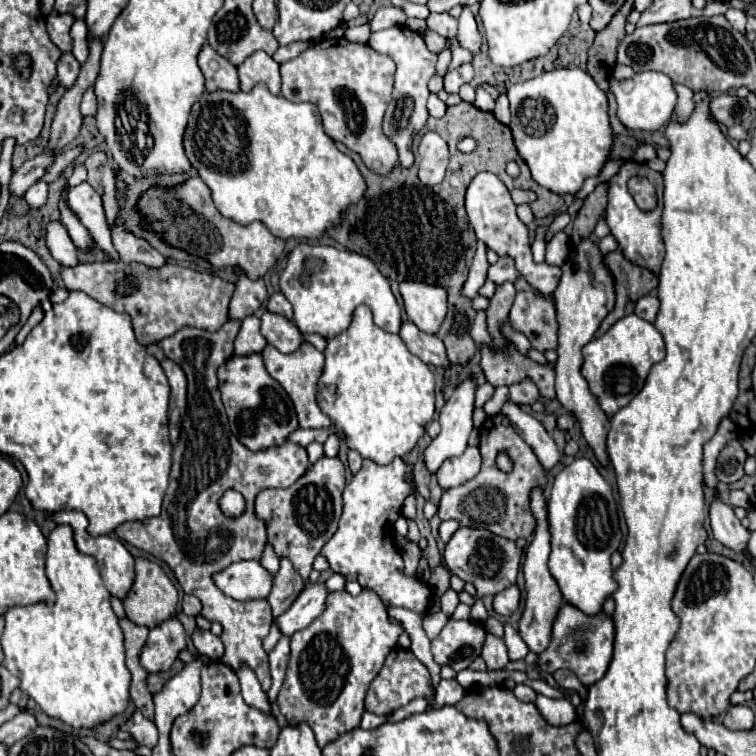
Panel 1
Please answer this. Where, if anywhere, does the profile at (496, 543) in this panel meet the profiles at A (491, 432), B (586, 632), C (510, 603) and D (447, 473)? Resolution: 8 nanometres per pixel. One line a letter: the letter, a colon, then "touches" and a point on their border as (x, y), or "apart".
A: touches (488, 531)
B: apart
C: touches (503, 589)
D: apart

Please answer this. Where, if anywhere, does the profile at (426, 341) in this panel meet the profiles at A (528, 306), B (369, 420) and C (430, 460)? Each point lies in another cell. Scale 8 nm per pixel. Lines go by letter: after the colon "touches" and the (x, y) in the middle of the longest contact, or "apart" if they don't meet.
A: apart
B: touches (411, 351)
C: apart

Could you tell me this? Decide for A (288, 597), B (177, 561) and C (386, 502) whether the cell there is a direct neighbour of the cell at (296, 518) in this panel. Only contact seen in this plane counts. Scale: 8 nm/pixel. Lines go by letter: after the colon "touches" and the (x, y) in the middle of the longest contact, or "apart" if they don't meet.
A: touches (294, 567)
B: touches (272, 487)
C: touches (338, 520)

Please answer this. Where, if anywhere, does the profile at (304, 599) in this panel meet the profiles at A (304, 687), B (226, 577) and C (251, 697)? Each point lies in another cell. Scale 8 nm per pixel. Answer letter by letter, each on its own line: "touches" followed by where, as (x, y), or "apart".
A: touches (314, 618)
B: apart
C: apart

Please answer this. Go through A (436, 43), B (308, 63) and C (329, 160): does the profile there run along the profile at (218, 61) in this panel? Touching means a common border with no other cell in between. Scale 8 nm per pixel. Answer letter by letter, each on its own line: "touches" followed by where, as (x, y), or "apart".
A: apart
B: apart
C: touches (223, 90)

